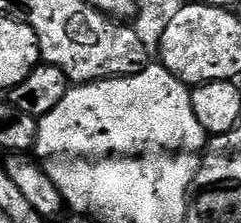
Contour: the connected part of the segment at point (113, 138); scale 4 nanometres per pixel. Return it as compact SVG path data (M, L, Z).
M161 65L145 67L139 75L71 86L64 101L38 119L37 150L50 155L75 155L78 159L134 155L145 147L201 152L208 136L200 121L196 121L190 92L187 84Z

